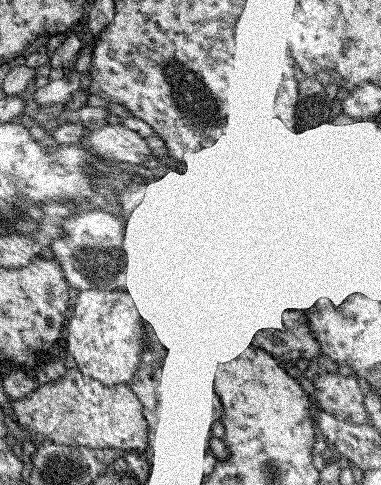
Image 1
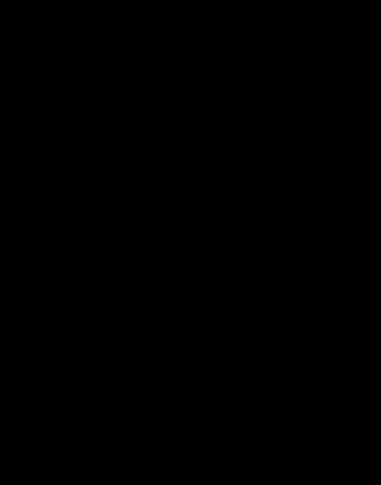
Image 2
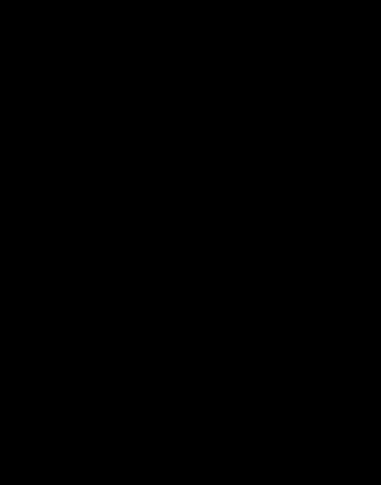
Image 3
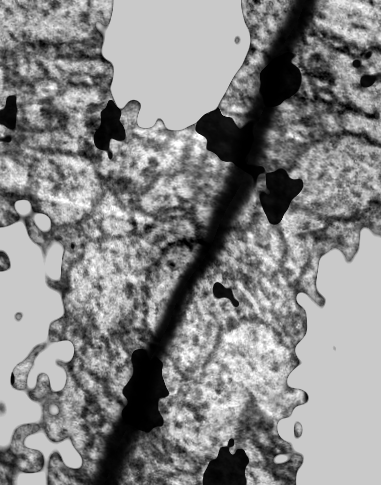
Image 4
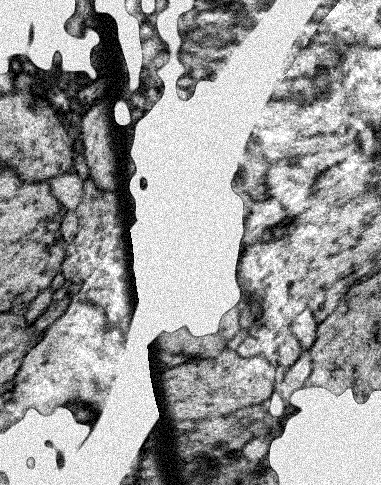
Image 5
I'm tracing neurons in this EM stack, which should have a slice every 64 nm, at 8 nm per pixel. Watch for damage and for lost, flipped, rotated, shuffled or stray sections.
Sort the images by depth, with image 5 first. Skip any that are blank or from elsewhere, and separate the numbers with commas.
5, 4, 1

